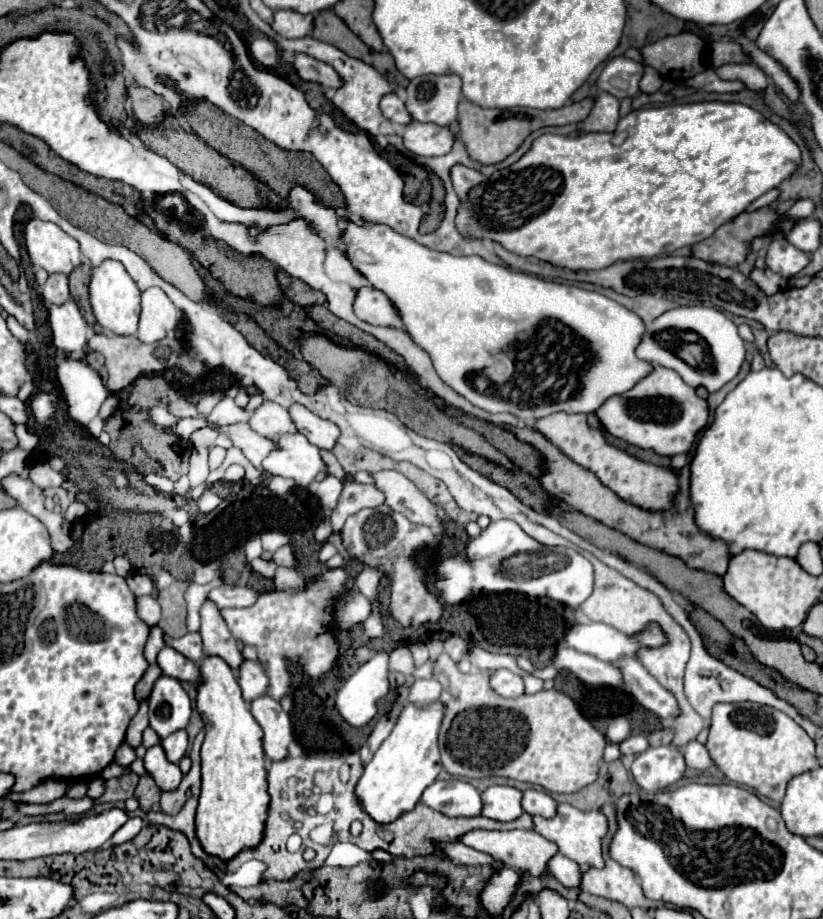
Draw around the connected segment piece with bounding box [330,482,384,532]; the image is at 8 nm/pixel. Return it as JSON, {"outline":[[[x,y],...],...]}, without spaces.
{"outline":[[[344,482],[344,490],[338,498],[338,504],[332,512],[332,528],[340,532],[344,526],[344,520],[350,514],[356,514],[362,508],[376,508],[384,504],[384,496],[380,496],[380,490],[372,484],[358,484],[358,482]]]}

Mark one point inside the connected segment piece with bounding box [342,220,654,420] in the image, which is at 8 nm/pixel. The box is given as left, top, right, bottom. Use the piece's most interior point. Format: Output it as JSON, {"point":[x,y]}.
{"point":[561,349]}

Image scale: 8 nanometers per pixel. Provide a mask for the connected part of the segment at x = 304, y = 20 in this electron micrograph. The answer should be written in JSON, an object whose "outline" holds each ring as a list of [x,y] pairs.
{"outline":[[[278,10],[278,12],[274,12],[272,28],[284,38],[304,38],[304,36],[312,34],[314,16],[300,14],[294,10]]]}

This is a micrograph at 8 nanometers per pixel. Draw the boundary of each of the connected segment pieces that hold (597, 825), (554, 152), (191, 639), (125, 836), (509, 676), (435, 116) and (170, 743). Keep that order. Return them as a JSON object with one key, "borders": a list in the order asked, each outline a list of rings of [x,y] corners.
{"borders":[[[[558,804],[556,808],[556,816],[554,818],[542,818],[542,816],[532,816],[534,822],[534,832],[542,834],[544,838],[548,838],[550,842],[554,842],[558,846],[558,852],[568,856],[570,860],[578,862],[580,866],[594,866],[594,868],[602,868],[604,860],[602,860],[602,848],[600,848],[600,840],[606,834],[606,816],[600,810],[590,810],[590,812],[582,812],[570,804]]],[[[694,102],[694,104],[669,104],[662,107],[644,107],[630,112],[626,118],[622,118],[617,124],[614,134],[582,134],[582,136],[558,136],[558,134],[542,134],[534,140],[532,148],[510,168],[500,170],[494,180],[486,180],[472,188],[468,194],[468,200],[460,202],[460,212],[456,216],[456,226],[464,236],[472,238],[488,238],[494,242],[500,242],[506,250],[520,254],[520,256],[536,256],[540,260],[546,260],[550,264],[580,270],[580,268],[606,268],[608,264],[614,264],[616,260],[636,260],[636,258],[654,258],[660,254],[670,254],[678,248],[692,246],[694,242],[700,242],[720,224],[736,218],[740,212],[744,212],[756,198],[766,194],[768,190],[776,188],[782,180],[792,176],[802,162],[802,154],[798,144],[774,122],[764,118],[758,110],[740,104],[740,102]]],[[[188,632],[186,636],[178,638],[178,640],[172,640],[168,638],[166,640],[168,646],[176,648],[180,654],[184,654],[188,660],[192,662],[200,662],[204,658],[204,650],[202,650],[202,638],[198,632]]],[[[132,816],[132,818],[112,836],[112,842],[114,842],[114,844],[122,844],[122,842],[132,840],[132,838],[142,830],[142,826],[144,826],[144,820],[142,820],[140,816]]],[[[496,670],[490,676],[490,686],[496,694],[500,694],[504,698],[516,698],[516,696],[524,694],[522,678],[510,670]]],[[[446,74],[446,76],[418,76],[410,80],[406,88],[406,108],[410,116],[418,122],[432,122],[438,126],[450,126],[456,116],[458,116],[458,102],[462,100],[462,80],[456,74]]],[[[176,730],[172,736],[164,738],[162,740],[162,748],[164,748],[168,760],[178,762],[186,754],[186,748],[188,748],[188,734],[186,734],[186,730]]]]}

